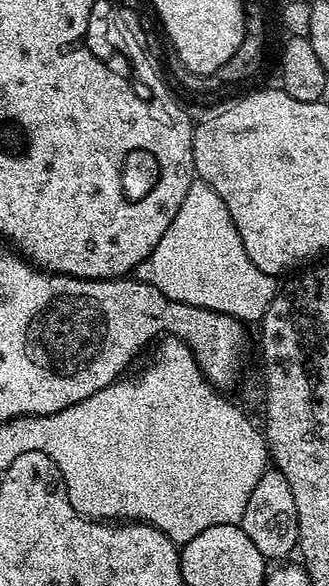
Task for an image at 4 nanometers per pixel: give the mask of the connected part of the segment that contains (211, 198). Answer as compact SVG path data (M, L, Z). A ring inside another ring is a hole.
M197 180L189 188L189 192L185 192L185 200L181 208L177 208L173 224L165 228L165 236L161 236L143 272L142 281L150 282L169 300L205 308L218 314L229 314L245 324L262 323L265 312L269 304L273 304L277 293L276 279L261 272L261 268L257 268L257 264L249 260L249 252L245 252L245 244L237 232L237 224L233 224L233 216L229 216L229 208L225 208L225 200L221 200L221 196L217 196L217 192L213 192L213 188L201 180Z

